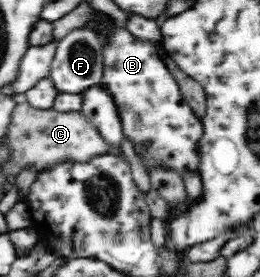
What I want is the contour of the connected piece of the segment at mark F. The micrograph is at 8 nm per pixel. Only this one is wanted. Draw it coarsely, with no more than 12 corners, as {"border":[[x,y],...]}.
{"border":[[96,31],[59,40],[49,75],[59,93],[100,84],[104,48]]}

